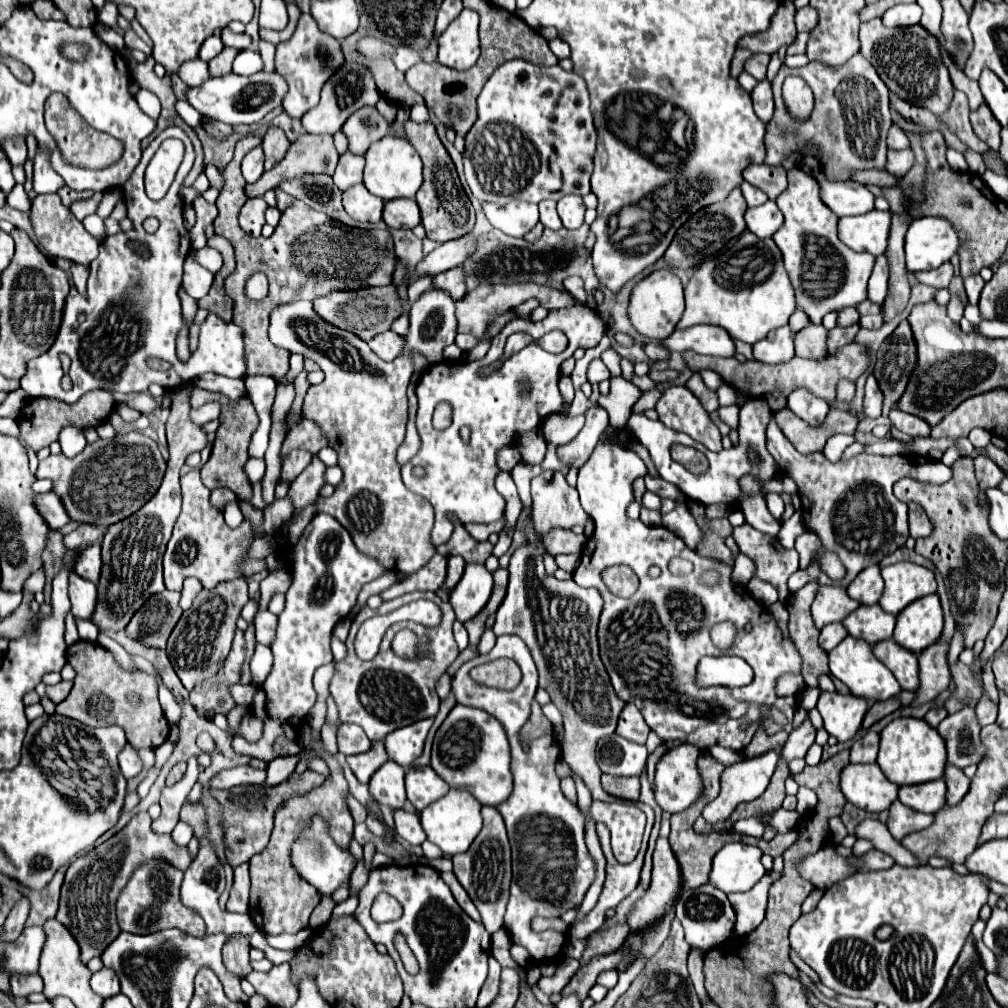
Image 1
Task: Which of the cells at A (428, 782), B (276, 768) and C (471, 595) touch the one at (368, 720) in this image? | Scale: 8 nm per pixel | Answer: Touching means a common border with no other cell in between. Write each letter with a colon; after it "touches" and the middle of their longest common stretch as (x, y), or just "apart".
A: apart
B: apart
C: touches (453, 610)

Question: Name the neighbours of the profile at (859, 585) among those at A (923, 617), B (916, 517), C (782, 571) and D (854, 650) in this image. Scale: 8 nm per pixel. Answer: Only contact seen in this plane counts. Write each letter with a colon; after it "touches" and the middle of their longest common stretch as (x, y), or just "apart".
A: apart
B: apart
C: apart
D: apart

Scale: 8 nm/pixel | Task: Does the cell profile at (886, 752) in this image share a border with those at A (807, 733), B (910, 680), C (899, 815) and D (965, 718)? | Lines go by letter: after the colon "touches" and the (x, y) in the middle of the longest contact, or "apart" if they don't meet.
A: apart
B: apart
C: apart
D: touches (944, 744)

